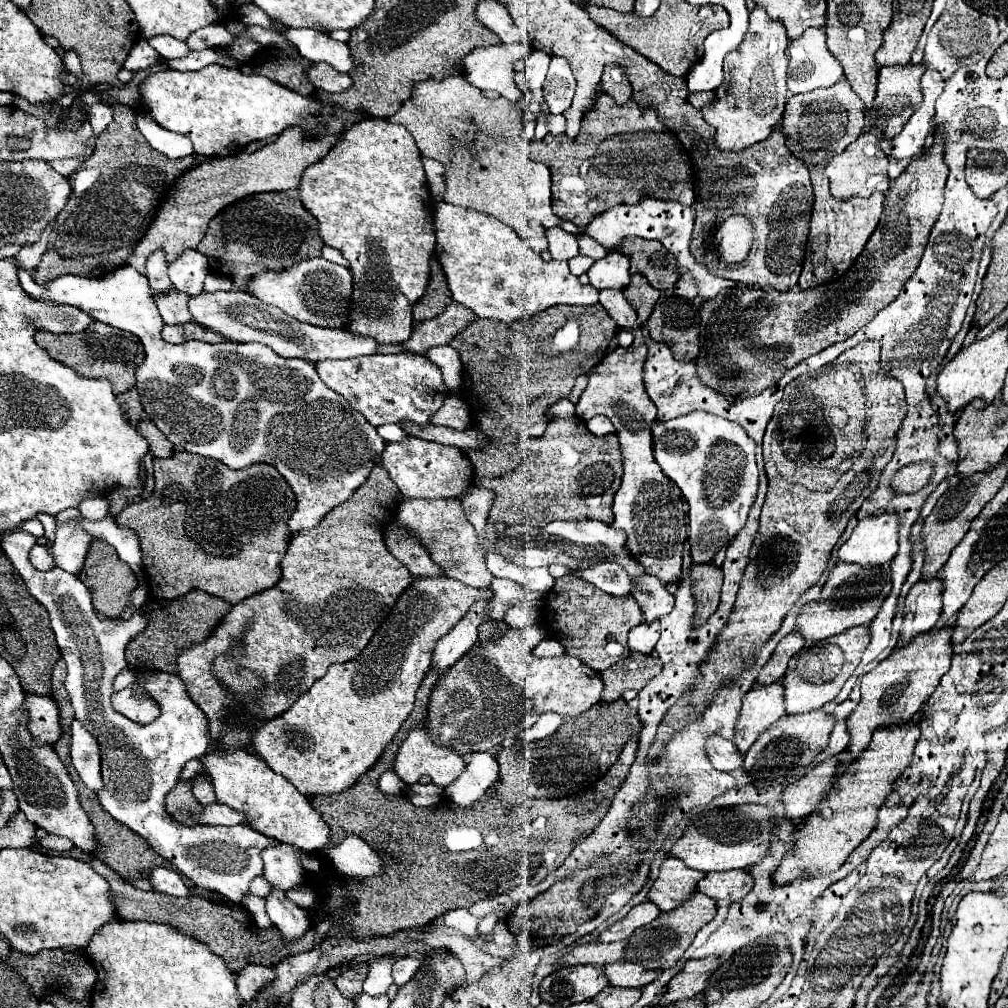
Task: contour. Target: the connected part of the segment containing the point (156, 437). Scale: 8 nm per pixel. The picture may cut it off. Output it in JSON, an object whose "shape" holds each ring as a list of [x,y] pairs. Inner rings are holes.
{"shape":[[[141,421],[139,423],[139,433],[147,437],[149,441],[149,451],[153,453],[153,457],[171,457],[175,447],[173,443],[153,425],[153,421]]]}

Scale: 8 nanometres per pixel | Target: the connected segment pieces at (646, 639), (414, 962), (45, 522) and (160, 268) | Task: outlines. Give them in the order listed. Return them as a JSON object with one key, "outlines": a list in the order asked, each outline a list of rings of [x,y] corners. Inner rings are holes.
{"outlines":[[[[641,623],[629,631],[629,649],[633,653],[649,655],[659,641],[659,623]]],[[[401,957],[401,961],[397,959],[393,963],[393,979],[395,979],[395,983],[397,985],[405,985],[407,981],[411,981],[421,965],[423,963],[417,957]]],[[[41,513],[41,517],[37,517],[37,519],[41,521],[41,525],[43,525],[43,529],[45,529],[45,539],[47,539],[49,543],[53,543],[53,537],[55,537],[55,527],[57,527],[55,517],[49,517],[49,515],[43,515],[43,513]]],[[[155,251],[147,259],[147,279],[149,279],[149,285],[155,291],[155,295],[167,295],[173,289],[169,277],[167,277],[167,261],[165,261],[163,251]]]]}

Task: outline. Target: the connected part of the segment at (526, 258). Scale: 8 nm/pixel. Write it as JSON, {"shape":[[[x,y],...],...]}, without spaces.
{"shape":[[[441,201],[435,205],[435,233],[435,251],[447,275],[451,295],[457,303],[469,307],[477,317],[489,319],[487,309],[493,309],[493,319],[513,323],[533,317],[557,303],[597,303],[599,291],[591,285],[581,285],[569,271],[567,261],[545,263],[511,227],[495,217]]]}

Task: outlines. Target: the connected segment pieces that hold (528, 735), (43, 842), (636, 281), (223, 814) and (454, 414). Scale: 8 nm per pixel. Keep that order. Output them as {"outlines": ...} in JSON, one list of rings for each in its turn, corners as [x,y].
{"outlines":[[[[557,713],[541,715],[535,725],[531,725],[529,729],[525,729],[525,731],[523,731],[519,737],[515,737],[515,739],[505,739],[503,745],[513,745],[517,739],[523,739],[523,741],[539,741],[539,739],[543,739],[543,737],[549,737],[559,725],[561,725],[561,715],[557,715]]],[[[45,835],[43,839],[39,839],[39,845],[41,845],[43,849],[53,849],[53,851],[59,851],[59,853],[69,851],[69,849],[75,847],[73,841],[65,839],[65,837],[59,837],[59,835]]],[[[633,275],[633,277],[631,277],[631,283],[623,289],[623,295],[625,295],[627,301],[635,307],[635,311],[637,311],[637,321],[639,321],[641,325],[649,319],[651,309],[653,309],[653,305],[655,305],[657,299],[659,299],[659,291],[653,289],[643,275]]],[[[213,803],[213,805],[203,809],[201,821],[205,821],[205,825],[227,825],[227,827],[233,827],[233,825],[245,825],[247,817],[243,817],[243,813],[239,813],[239,811],[231,809],[231,807],[225,807],[221,803]]],[[[449,395],[445,399],[443,407],[431,417],[431,423],[451,427],[457,431],[465,431],[471,425],[471,413],[457,395]]]]}

